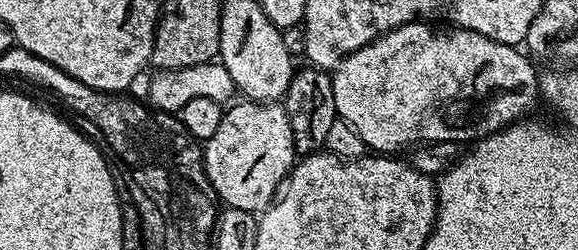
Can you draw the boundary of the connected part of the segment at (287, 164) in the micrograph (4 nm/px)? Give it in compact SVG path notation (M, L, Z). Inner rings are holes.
M242 99L222 111L215 134L204 141L205 173L222 205L260 214L273 203L295 163L291 122L277 102Z

